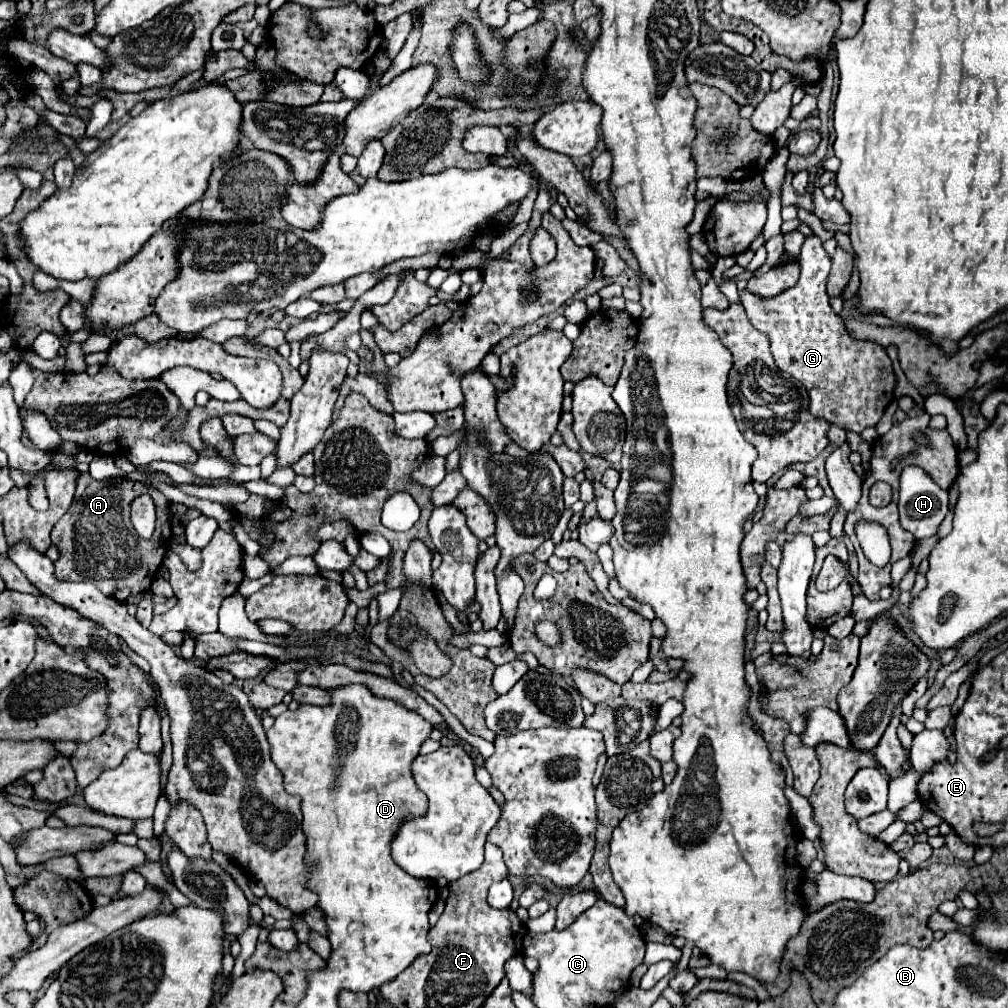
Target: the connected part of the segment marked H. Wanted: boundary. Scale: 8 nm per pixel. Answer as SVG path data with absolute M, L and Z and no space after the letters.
M904 467L902 475L900 475L900 501L898 501L898 509L900 509L900 523L904 529L908 529L918 541L926 539L926 537L934 537L938 533L940 523L944 521L946 513L948 513L948 491L940 489L928 475L924 469L920 467Z

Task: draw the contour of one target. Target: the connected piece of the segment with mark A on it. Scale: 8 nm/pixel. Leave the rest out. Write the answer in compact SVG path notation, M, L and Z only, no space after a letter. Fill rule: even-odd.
M84 473L78 477L70 509L52 529L52 545L60 551L58 561L54 561L54 575L60 581L94 581L106 597L126 601L150 589L170 547L168 501L162 493L148 489L138 481L96 481ZM144 493L154 499L158 513L158 525L148 541L142 541L130 523L130 503Z

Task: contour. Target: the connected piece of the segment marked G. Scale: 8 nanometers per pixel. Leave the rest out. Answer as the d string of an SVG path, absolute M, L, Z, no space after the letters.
M816 235L806 237L798 263L800 279L792 289L768 299L744 289L740 291L742 307L752 327L770 339L770 351L778 369L806 387L810 413L844 431L862 433L880 421L886 405L894 397L896 379L892 361L880 345L852 339L842 325L842 317L832 311L826 295L830 257Z

